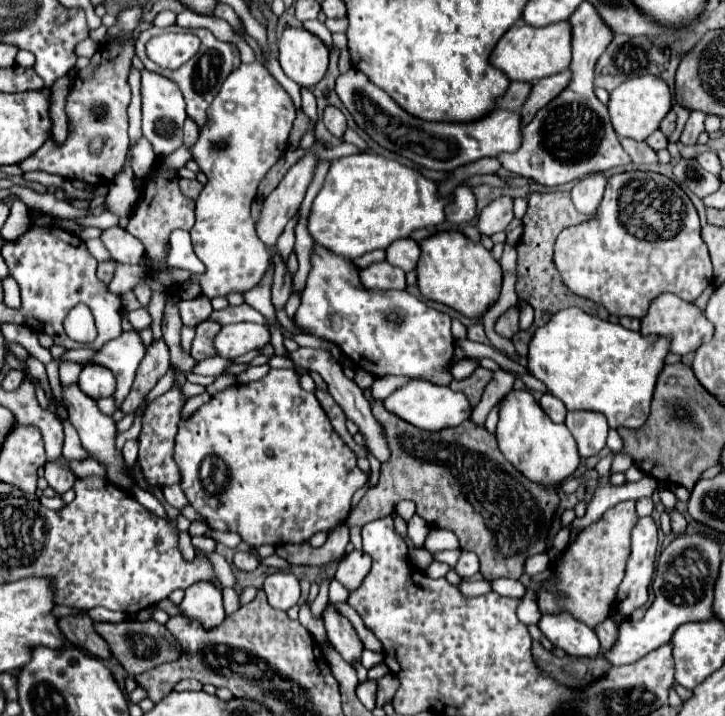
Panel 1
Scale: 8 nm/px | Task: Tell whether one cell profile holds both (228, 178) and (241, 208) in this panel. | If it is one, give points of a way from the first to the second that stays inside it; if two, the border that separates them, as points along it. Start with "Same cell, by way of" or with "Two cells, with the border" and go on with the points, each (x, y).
Same cell, by way of (238, 194)

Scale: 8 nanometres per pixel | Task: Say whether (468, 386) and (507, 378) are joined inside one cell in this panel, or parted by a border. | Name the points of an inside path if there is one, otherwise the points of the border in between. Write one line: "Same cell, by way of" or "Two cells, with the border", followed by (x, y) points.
Two cells, with the border (472, 408), (477, 408), (477, 405), (481, 402), (484, 393), (484, 388), (486, 387), (486, 383), (490, 381), (490, 378), (493, 376), (493, 373)

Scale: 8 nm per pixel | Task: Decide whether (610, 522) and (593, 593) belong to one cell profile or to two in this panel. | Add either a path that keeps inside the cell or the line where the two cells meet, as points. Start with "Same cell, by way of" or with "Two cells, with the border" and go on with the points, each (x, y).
Same cell, by way of (606, 542)

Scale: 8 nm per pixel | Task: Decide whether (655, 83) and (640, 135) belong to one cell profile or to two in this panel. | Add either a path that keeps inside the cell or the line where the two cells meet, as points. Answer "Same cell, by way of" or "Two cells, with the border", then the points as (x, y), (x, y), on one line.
Same cell, by way of (648, 110)

